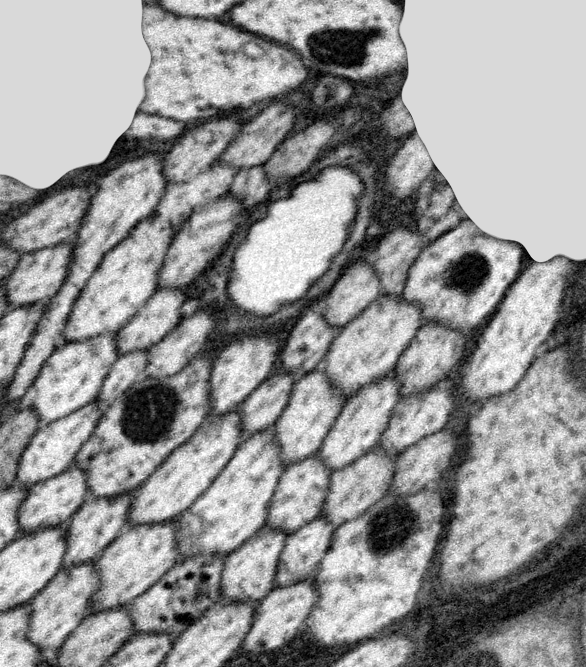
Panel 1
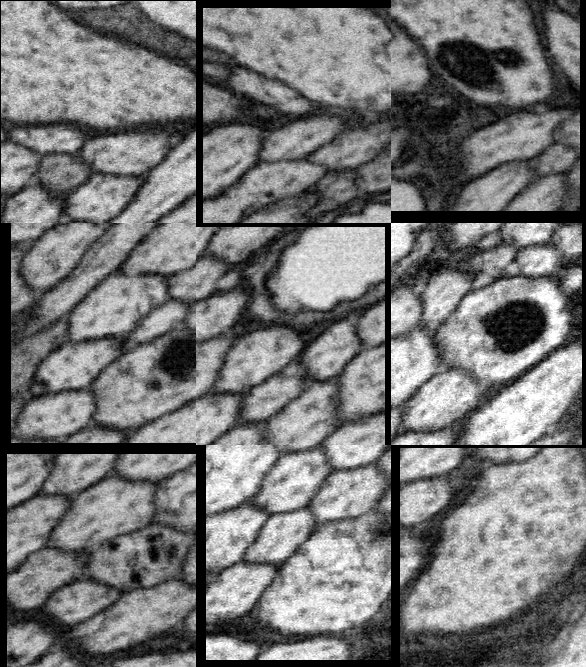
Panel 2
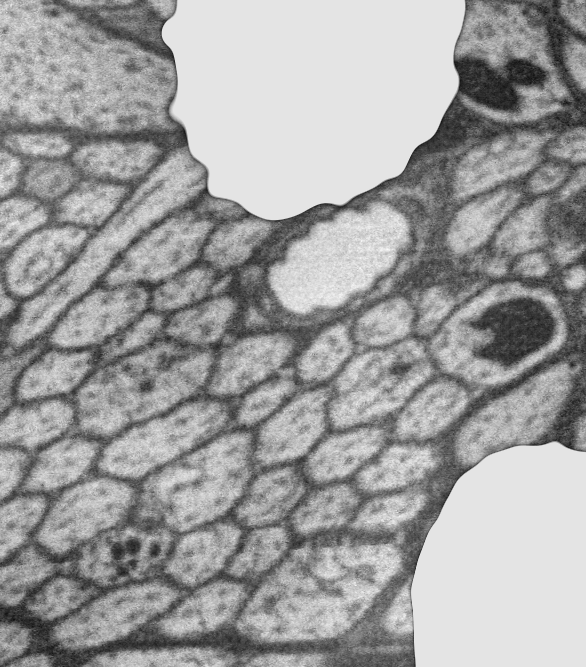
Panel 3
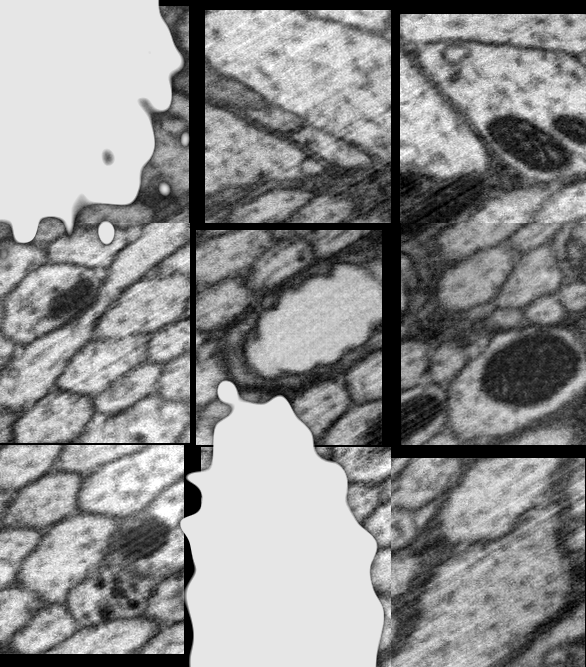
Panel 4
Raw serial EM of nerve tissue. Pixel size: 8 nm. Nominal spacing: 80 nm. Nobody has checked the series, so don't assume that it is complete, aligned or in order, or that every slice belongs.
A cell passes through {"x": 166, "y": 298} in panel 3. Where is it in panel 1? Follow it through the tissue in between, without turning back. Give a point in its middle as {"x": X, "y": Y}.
{"x": 161, "y": 313}

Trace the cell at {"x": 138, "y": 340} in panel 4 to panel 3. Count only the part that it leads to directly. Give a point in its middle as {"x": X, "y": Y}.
{"x": 101, "y": 314}

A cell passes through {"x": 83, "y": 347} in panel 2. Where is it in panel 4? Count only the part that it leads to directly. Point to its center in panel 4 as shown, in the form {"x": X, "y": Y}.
{"x": 55, "y": 421}

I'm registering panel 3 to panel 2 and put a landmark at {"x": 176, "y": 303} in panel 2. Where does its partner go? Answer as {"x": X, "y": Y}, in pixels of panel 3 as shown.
{"x": 166, "y": 305}

